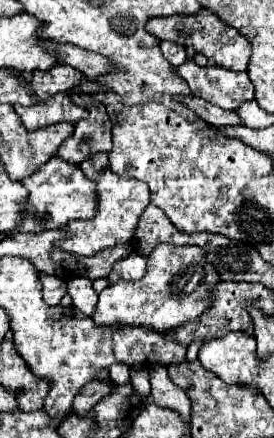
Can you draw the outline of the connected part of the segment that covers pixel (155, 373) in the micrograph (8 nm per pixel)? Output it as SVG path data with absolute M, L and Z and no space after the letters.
M154 365L150 369L150 385L152 385L150 395L156 405L168 407L168 409L180 413L186 421L190 421L190 399L180 387L176 387L170 381L164 365Z

